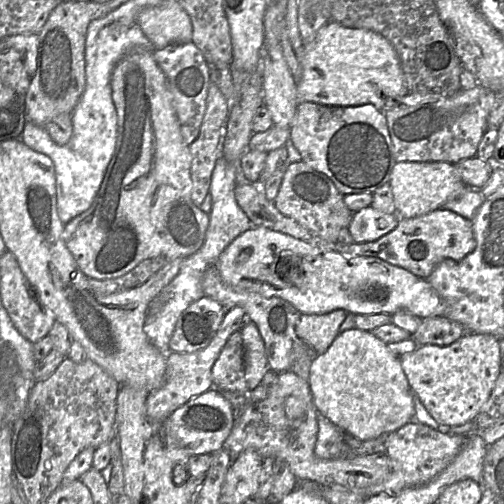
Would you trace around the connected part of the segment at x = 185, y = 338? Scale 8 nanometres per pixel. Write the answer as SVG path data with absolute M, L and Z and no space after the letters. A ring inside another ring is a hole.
M210 297L191 303L177 320L169 350L192 353L205 348L218 330L226 309Z

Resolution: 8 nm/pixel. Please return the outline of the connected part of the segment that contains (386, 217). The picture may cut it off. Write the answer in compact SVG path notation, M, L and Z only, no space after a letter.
M368 206L354 212L348 230L355 243L372 242L396 228L397 214L387 214Z

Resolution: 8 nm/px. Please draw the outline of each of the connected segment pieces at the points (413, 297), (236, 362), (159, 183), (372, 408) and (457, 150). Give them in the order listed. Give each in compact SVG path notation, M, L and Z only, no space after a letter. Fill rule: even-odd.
M264 226L254 227L236 237L220 254L214 266L227 284L265 297L282 298L303 314L325 314L336 309L360 315L381 313L392 315L405 311L423 319L442 316L444 313L443 301L430 283L402 267L376 257L346 257L338 252L322 250L305 241ZM281 259L289 259L298 266L301 269L301 276L293 281L279 276L276 273L276 265Z
M240 330L231 334L212 367L214 388L248 394L245 380L244 349Z
M130 51L115 66L111 76L112 100L117 114L115 150L91 206L69 221L63 239L81 271L98 280L119 278L139 263L154 257L186 258L203 245L209 214L191 200L191 155L184 143L173 107L173 93L152 52Z
M353 328L340 332L329 348L312 361L308 383L314 406L342 432L360 440L370 440L388 435L414 420L414 393L402 369L400 357L395 356L387 344L371 331Z
M477 84L472 89L460 89L448 96L440 94L407 94L397 99L384 115L397 162L448 162L455 164L460 160L476 156L478 145L487 127L487 117L495 101L495 92Z

